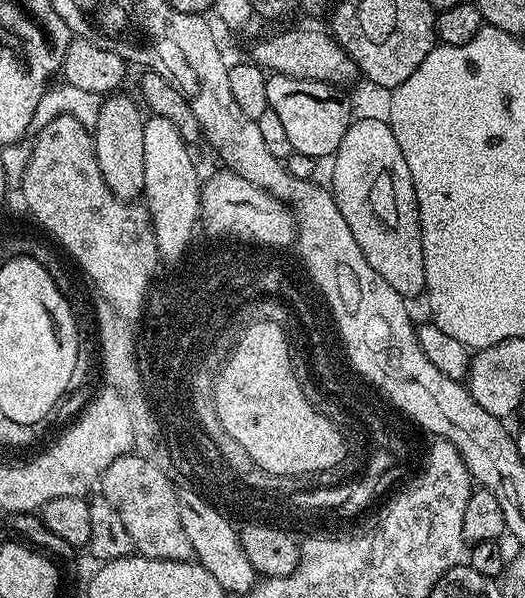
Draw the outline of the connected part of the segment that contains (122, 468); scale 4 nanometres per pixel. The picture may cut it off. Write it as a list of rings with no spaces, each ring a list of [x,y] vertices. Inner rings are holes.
[[[137,453],[122,454],[109,464],[109,468],[105,468],[101,497],[113,504],[117,516],[121,516],[121,524],[125,524],[125,532],[133,536],[135,549],[143,557],[166,562],[192,561],[195,553],[181,524],[179,495],[167,486],[166,479],[155,468],[156,465],[148,465],[148,461]]]

